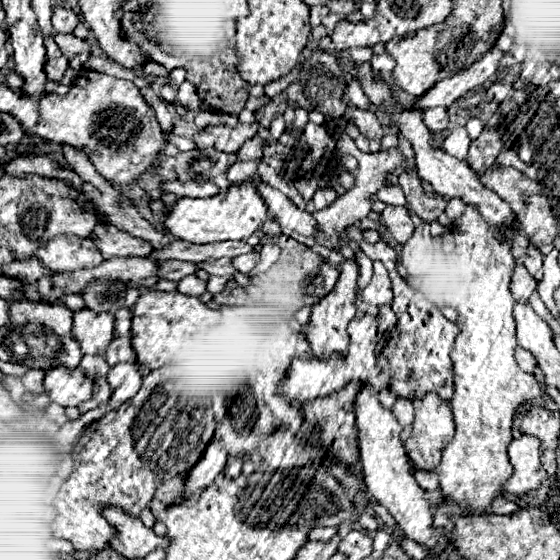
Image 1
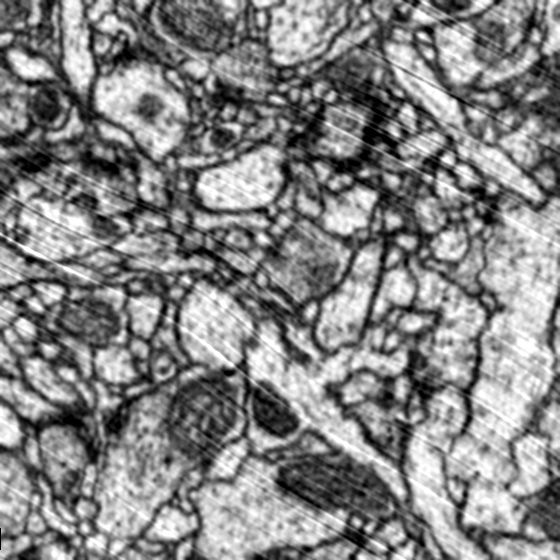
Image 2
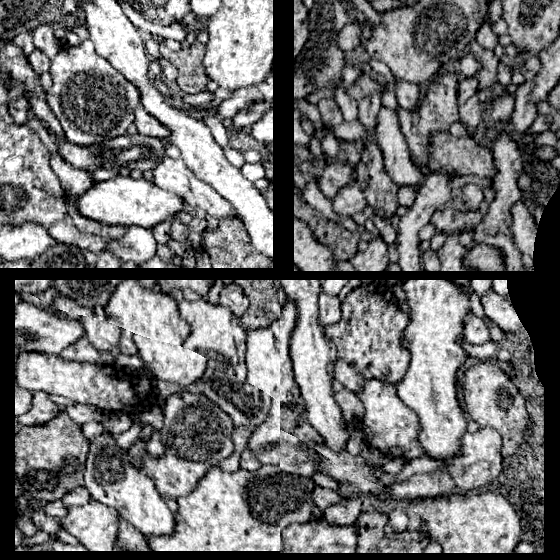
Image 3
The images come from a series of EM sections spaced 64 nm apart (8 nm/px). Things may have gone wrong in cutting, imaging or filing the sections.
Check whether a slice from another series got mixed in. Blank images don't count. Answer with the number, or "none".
none

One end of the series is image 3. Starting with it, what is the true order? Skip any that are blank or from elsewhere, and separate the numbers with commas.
3, 1, 2

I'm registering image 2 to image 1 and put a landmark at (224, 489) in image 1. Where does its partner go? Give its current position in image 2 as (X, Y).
(257, 467)

